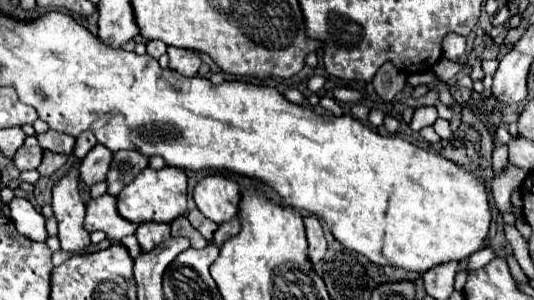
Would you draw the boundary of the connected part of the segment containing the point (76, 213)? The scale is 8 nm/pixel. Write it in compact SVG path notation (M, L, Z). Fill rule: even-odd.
M80 163L54 185L52 189L52 209L58 221L58 239L62 250L83 253L90 245L88 231L84 229L86 205L78 193L80 183Z

